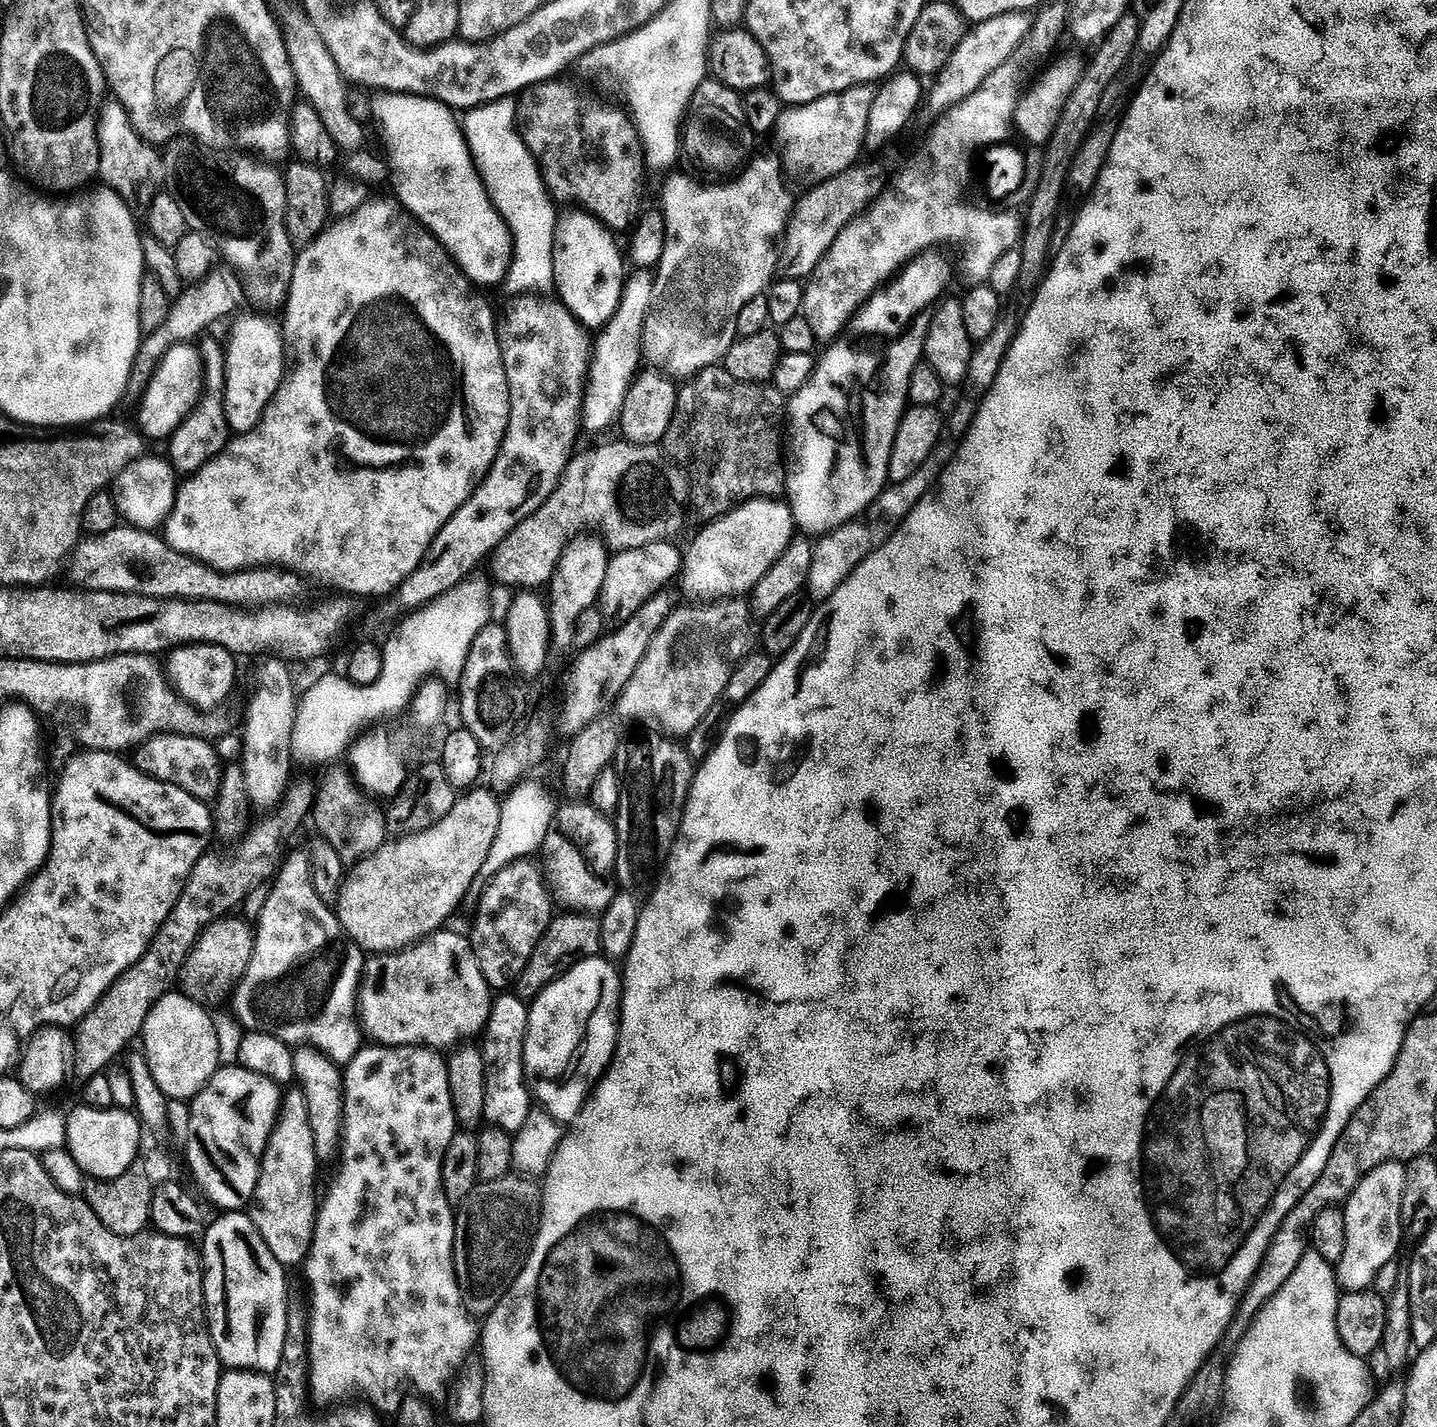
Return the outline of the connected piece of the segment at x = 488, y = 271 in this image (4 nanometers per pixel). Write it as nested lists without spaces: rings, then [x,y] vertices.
[[[388,94],[380,112],[380,124],[384,127],[384,136],[388,142],[390,161],[390,180],[396,187],[395,199],[402,205],[403,211],[411,214],[433,232],[440,245],[452,255],[456,265],[463,270],[469,280],[477,286],[500,284],[509,279],[514,259],[514,241],[508,231],[508,224],[500,216],[492,199],[488,197],[488,188],[480,176],[480,169],[472,159],[468,149],[468,137],[464,134],[457,113],[431,96],[411,94]]]

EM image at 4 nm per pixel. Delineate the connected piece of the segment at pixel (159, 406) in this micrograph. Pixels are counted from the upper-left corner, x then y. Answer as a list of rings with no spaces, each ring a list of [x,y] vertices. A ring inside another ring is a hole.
[[[195,343],[176,344],[167,349],[163,356],[164,361],[157,366],[140,404],[139,431],[149,441],[162,439],[168,431],[168,435],[173,431],[174,426],[183,423],[199,403],[205,386],[204,360],[201,349]]]

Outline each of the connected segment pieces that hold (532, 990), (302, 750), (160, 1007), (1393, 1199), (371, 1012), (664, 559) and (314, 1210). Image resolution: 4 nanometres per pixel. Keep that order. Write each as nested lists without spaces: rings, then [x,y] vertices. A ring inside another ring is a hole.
[[[572,910],[564,915],[568,916],[557,915],[553,919],[544,939],[534,950],[526,970],[520,976],[519,995],[529,1002],[541,996],[554,981],[559,980],[565,972],[570,971],[581,960],[590,960],[601,955],[604,947],[604,929],[601,921],[595,915],[585,914],[579,910]]]
[[[469,579],[453,592],[439,596],[431,604],[409,615],[412,617],[401,626],[400,633],[388,645],[383,645],[384,665],[382,678],[378,678],[378,682],[359,688],[351,680],[341,678],[337,684],[314,685],[308,697],[305,700],[303,697],[296,713],[293,753],[299,759],[301,756],[304,760],[318,764],[336,760],[351,749],[361,733],[373,722],[383,721],[380,719],[391,712],[400,712],[403,708],[405,711],[416,699],[425,678],[444,674],[440,672],[463,673],[468,651],[477,634],[486,627],[484,611],[488,604],[484,599],[488,592],[483,582],[476,579]]]
[[[182,992],[166,994],[148,1014],[141,1032],[144,1040],[142,1046],[154,1080],[171,1101],[188,1102],[195,1099],[222,1066],[220,1036],[216,1024],[202,1007],[199,1001]]]
[[[1389,1162],[1374,1169],[1343,1205],[1345,1218],[1345,1256],[1335,1265],[1339,1287],[1344,1292],[1367,1292],[1375,1285],[1378,1270],[1397,1259],[1400,1239],[1405,1239],[1400,1211],[1408,1181],[1408,1169],[1403,1163]]]
[[[448,931],[435,932],[416,944],[377,955],[368,973],[367,970],[363,973],[364,989],[358,992],[358,1016],[363,1031],[367,1035],[369,1032],[377,1045],[389,1048],[427,1046],[445,1050],[459,1045],[465,1038],[472,1038],[475,1032],[476,1035],[483,1033],[488,1027],[488,1015],[458,1010],[468,998],[466,992],[462,992],[464,988],[460,988],[460,982],[448,984],[446,990],[442,990],[442,984],[438,982],[440,974],[462,976],[482,972],[471,939]]]
[[[672,542],[661,543],[661,544],[650,544],[650,545],[647,545],[645,548],[636,548],[636,549],[630,549],[626,552],[617,552],[615,553],[615,555],[611,557],[611,559],[609,559],[608,569],[606,570],[604,588],[602,593],[602,604],[605,604],[605,606],[608,608],[612,608],[612,616],[614,619],[618,620],[617,622],[625,622],[627,620],[634,618],[634,616],[638,614],[640,610],[642,610],[644,604],[647,603],[649,599],[659,595],[660,593],[663,593],[665,589],[668,588],[666,587],[667,584],[670,583],[671,580],[674,579],[676,575],[678,574],[681,575],[686,556],[685,556],[685,553],[681,551],[681,549],[679,552],[679,550],[675,548],[676,546],[677,545]]]
[[[296,1090],[283,1097],[280,1115],[276,1122],[276,1128],[272,1131],[272,1137],[268,1143],[268,1149],[264,1155],[264,1165],[260,1171],[260,1181],[256,1187],[255,1203],[260,1203],[260,1213],[255,1213],[256,1228],[262,1234],[266,1246],[283,1264],[285,1269],[303,1265],[308,1259],[308,1251],[312,1248],[312,1239],[316,1233],[316,1217],[318,1215],[318,1192],[316,1196],[316,1167],[318,1161],[314,1148],[314,1130],[311,1129],[310,1110],[308,1098],[303,1091]]]

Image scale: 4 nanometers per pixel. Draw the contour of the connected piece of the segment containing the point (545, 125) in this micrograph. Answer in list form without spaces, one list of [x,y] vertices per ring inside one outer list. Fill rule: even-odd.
[[[560,82],[545,83],[539,92],[540,97],[532,108],[532,128],[536,133],[532,140],[530,136],[530,147],[544,173],[544,184],[548,187],[549,196],[560,206],[577,204],[580,207],[577,209],[595,216],[613,233],[627,233],[637,223],[642,212],[640,203],[644,200],[644,172],[646,173],[644,149],[631,115],[623,107],[620,109],[611,108],[608,104],[592,104],[590,97],[572,92],[560,85]]]

